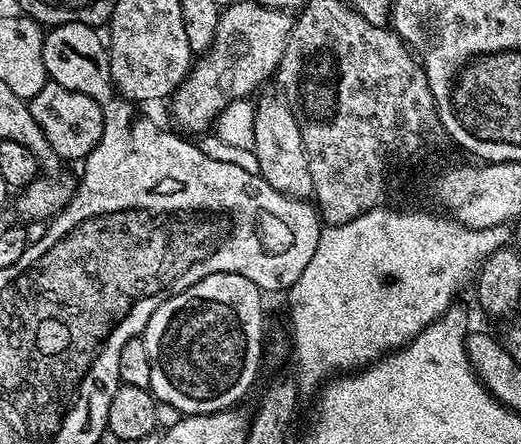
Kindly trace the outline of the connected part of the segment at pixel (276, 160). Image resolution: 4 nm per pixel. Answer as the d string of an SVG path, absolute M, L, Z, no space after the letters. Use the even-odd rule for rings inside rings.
M280 95L256 97L257 109L252 109L253 118L253 143L251 153L257 159L256 171L265 179L267 186L279 190L279 194L290 196L296 200L309 200L313 194L311 170L307 166L307 154L303 146L303 134L299 134L299 122L293 117L293 111Z

